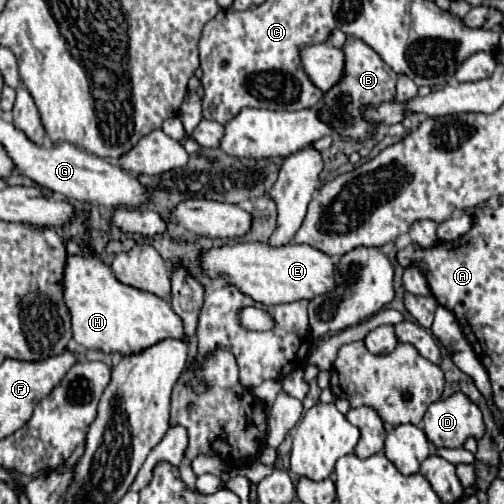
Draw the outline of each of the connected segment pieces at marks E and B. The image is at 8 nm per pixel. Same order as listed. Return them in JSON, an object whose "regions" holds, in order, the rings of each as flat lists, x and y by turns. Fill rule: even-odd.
{"regions":[[[235,243,205,249,199,255,201,271,209,279,225,277,229,285,263,305,281,305,301,299,313,299,333,289,333,259,309,245,287,243,273,247,269,243]],[[347,37,343,47,345,53,345,77,339,85,335,85,329,93,325,93,325,105,321,107,321,119,341,135,357,141,365,141,373,133,373,125,363,121,361,107,365,103,377,105,381,101,391,101,395,97,395,79,397,73,383,63,383,59,361,39]]]}

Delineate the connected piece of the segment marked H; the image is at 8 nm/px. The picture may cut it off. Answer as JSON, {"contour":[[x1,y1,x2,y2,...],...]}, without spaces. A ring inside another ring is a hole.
{"contour":[[69,255,63,273,65,301,71,311,73,339,103,353,137,355,163,339,185,339,183,321,161,297,119,283,99,257]]}

